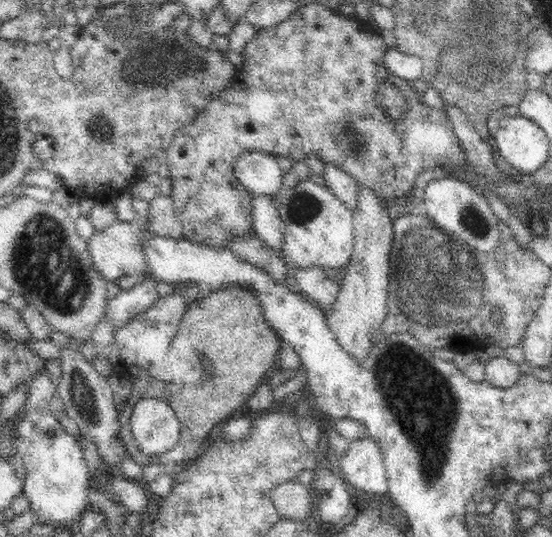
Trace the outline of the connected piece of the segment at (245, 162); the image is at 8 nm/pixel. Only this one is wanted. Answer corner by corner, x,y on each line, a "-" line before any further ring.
263,153
244,155
237,164
236,176
252,197
276,197
283,192
284,172
278,160

